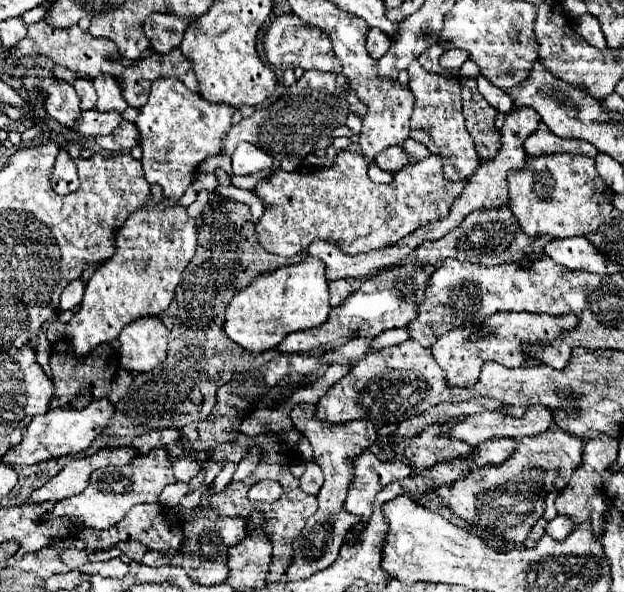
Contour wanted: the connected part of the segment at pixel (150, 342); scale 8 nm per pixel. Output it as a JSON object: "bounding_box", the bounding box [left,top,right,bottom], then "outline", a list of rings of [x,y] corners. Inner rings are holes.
{"bounding_box":[118,318,170,374],"outline":[[[142,318],[126,326],[118,338],[120,368],[146,374],[166,358],[170,332],[158,318]]]}

